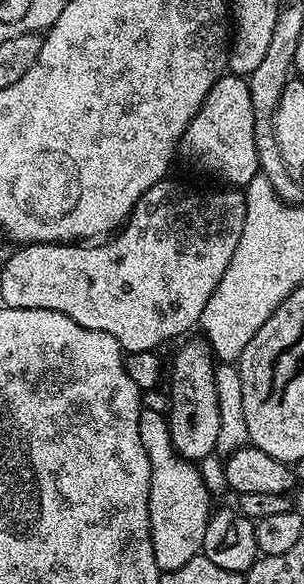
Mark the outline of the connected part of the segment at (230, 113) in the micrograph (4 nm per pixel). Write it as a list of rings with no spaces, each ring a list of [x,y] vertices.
[[[227,74],[213,84],[182,136],[180,150],[232,186],[245,187],[259,175],[255,116],[250,86],[243,77]]]

